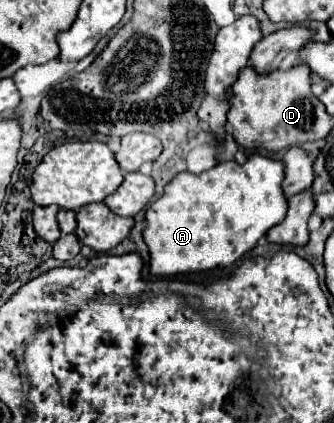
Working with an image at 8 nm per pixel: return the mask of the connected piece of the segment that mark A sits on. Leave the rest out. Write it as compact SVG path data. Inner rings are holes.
M253 154L247 158L243 166L235 160L221 162L207 172L177 174L167 186L165 194L149 206L145 212L147 226L143 230L143 240L149 248L149 262L153 276L175 276L175 274L193 274L193 272L209 272L209 270L225 270L235 266L243 254L253 250L267 234L269 228L283 222L287 212L287 198L283 196L283 162L265 158L261 154Z

